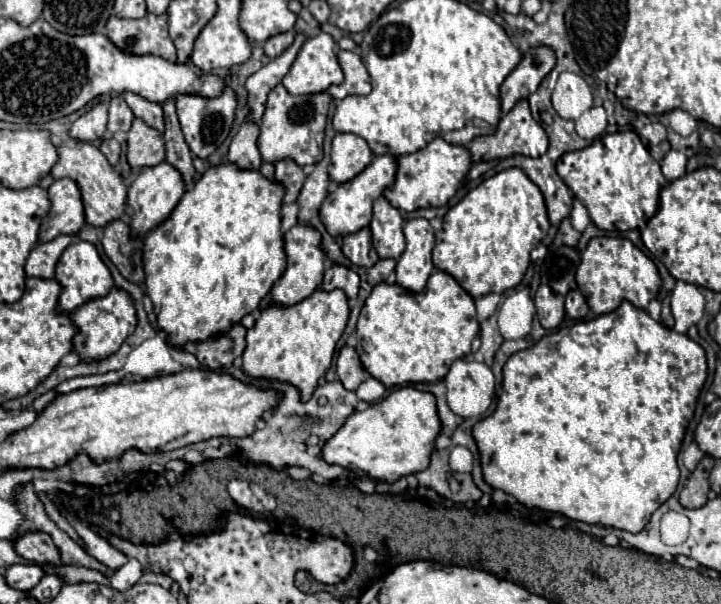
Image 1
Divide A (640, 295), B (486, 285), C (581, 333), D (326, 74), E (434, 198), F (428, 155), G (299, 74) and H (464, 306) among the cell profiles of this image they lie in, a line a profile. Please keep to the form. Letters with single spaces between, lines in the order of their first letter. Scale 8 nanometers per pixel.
A
B
C
D G
E F
H

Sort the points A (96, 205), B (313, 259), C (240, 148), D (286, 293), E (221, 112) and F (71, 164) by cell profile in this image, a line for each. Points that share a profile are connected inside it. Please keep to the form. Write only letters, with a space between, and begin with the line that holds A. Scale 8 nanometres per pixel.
A F
B D
C
E

